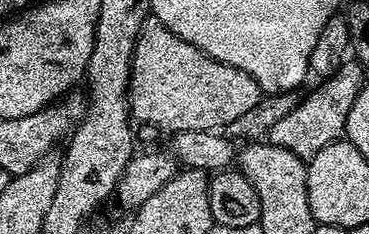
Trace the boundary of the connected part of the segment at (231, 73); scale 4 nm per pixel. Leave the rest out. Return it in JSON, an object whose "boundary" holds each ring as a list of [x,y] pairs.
{"boundary":[[[150,18],[143,24],[134,47],[134,60],[130,63],[130,111],[135,121],[156,126],[166,134],[184,130],[226,130],[229,124],[244,119],[263,96],[262,87],[251,76],[244,74],[244,70],[236,70],[236,66],[228,66],[204,54],[196,46],[184,42],[184,38],[172,34],[172,30],[159,20]]]}

